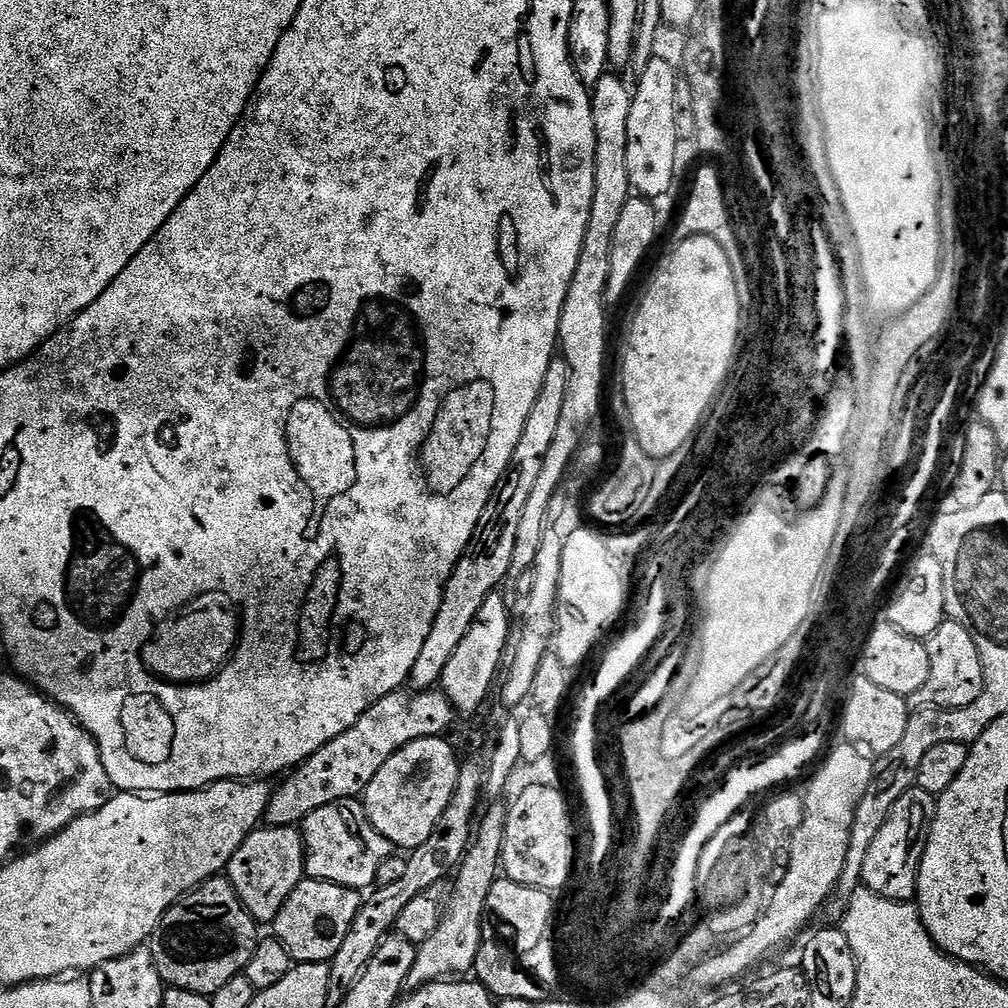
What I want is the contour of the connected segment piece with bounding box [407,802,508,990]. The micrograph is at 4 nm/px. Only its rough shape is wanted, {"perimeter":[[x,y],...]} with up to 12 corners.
{"perimeter":[[503,803],[479,821],[407,987],[475,969],[502,868]]}

